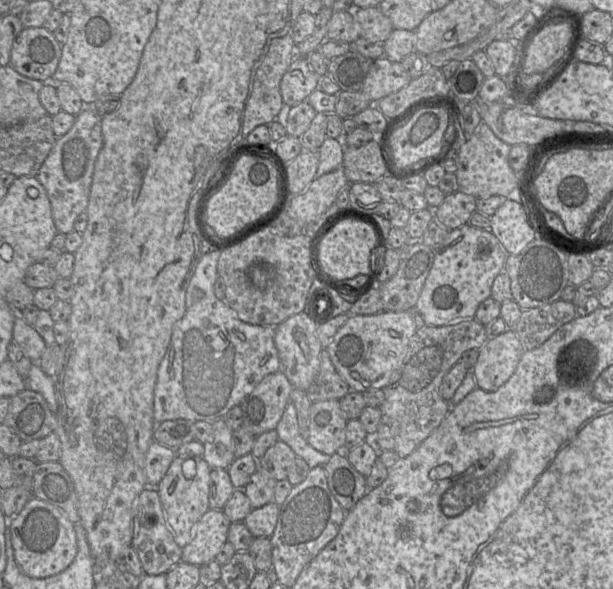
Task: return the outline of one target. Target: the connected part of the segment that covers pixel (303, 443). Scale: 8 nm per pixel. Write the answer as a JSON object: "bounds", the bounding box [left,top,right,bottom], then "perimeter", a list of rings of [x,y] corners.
{"bounds":[276,401,331,468],"perimeter":[[[291,401],[287,404],[276,431],[278,439],[289,445],[296,456],[304,459],[310,468],[324,466],[330,460],[331,455],[319,452],[301,435],[296,408]]]}

